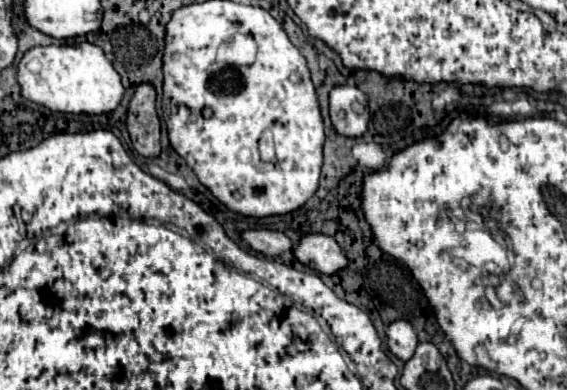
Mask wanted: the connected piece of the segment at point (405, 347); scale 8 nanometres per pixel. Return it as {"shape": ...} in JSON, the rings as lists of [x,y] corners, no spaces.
{"shape":[[[396,320],[388,326],[388,348],[394,356],[400,360],[410,360],[416,346],[418,346],[418,336],[414,338],[414,328],[406,320]]]}

